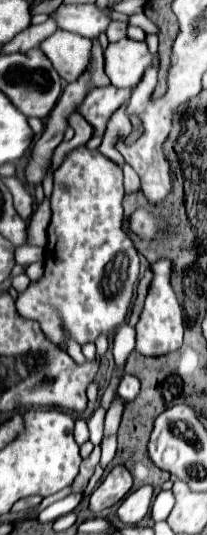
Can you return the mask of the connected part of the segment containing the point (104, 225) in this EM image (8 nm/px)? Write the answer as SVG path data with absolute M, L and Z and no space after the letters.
M80 146L76 150L72 150L62 166L56 170L54 174L54 192L52 192L52 222L48 226L48 240L52 240L46 248L46 262L44 262L44 276L38 282L32 282L28 286L26 292L22 292L16 300L16 308L20 312L20 316L24 318L34 318L40 324L40 330L44 332L44 336L52 342L62 346L64 344L64 332L62 332L62 324L66 326L70 338L74 338L78 344L86 344L86 342L94 342L98 338L98 334L106 334L112 336L114 330L126 320L126 312L130 308L130 300L132 300L132 290L134 284L138 282L138 268L140 268L140 260L138 260L138 252L130 240L130 234L124 230L124 210L122 210L122 198L124 198L124 188L122 188L122 168L118 164L114 164L110 158L106 158L102 152L98 150L90 150L86 146Z

